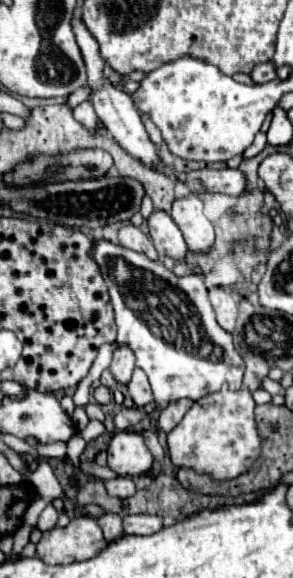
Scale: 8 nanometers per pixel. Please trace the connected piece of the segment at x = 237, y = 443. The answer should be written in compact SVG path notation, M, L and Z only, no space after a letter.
M247 387L239 391L223 389L193 403L181 423L167 435L169 457L175 467L191 467L207 473L213 479L235 479L251 469L251 463L261 455L259 429L255 427L255 401Z

